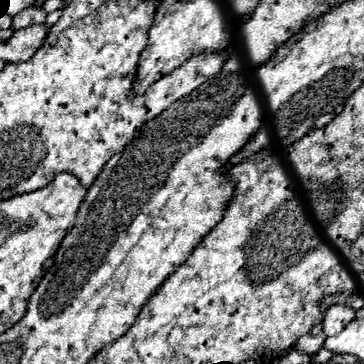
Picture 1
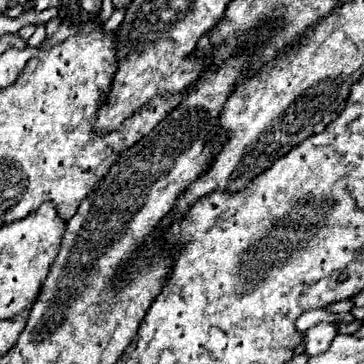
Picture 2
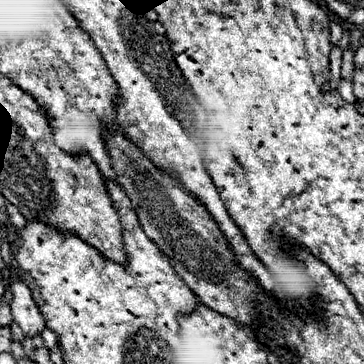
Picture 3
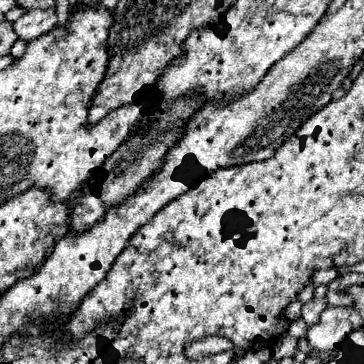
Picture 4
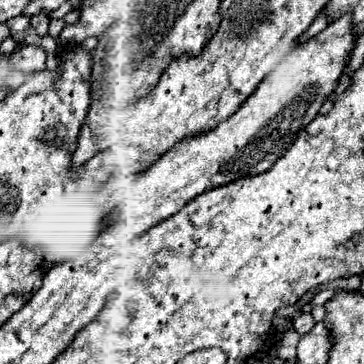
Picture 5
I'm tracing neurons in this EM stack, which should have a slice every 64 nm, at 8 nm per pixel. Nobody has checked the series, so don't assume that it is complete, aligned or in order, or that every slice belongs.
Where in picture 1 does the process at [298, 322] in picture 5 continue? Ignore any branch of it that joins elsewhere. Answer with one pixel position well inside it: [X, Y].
[338, 318]

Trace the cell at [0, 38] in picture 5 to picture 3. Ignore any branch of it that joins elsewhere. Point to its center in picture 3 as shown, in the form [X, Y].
[2, 339]

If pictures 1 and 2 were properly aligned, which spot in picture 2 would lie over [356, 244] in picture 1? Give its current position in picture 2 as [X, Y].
[363, 243]

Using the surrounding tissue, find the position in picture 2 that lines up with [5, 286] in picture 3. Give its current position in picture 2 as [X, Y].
[36, 35]

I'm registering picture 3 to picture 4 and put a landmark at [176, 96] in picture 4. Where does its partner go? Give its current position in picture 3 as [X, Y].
[127, 183]

